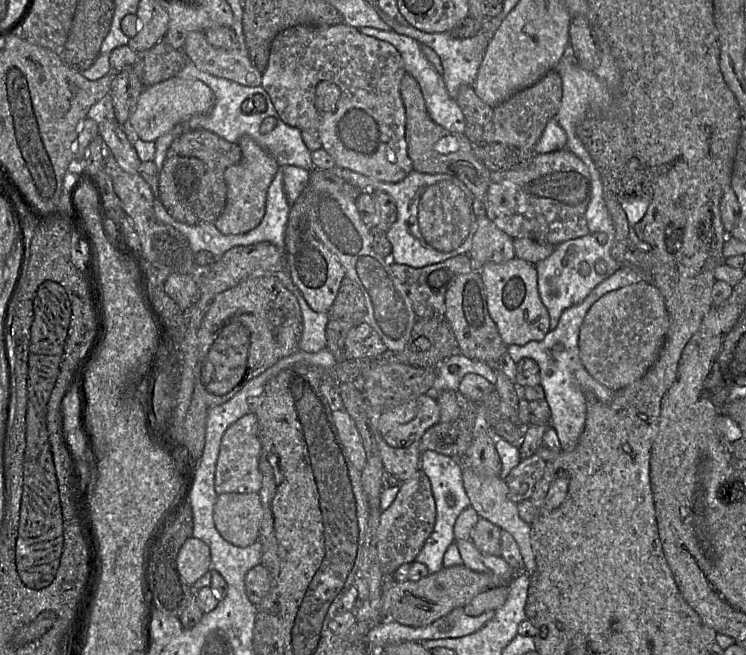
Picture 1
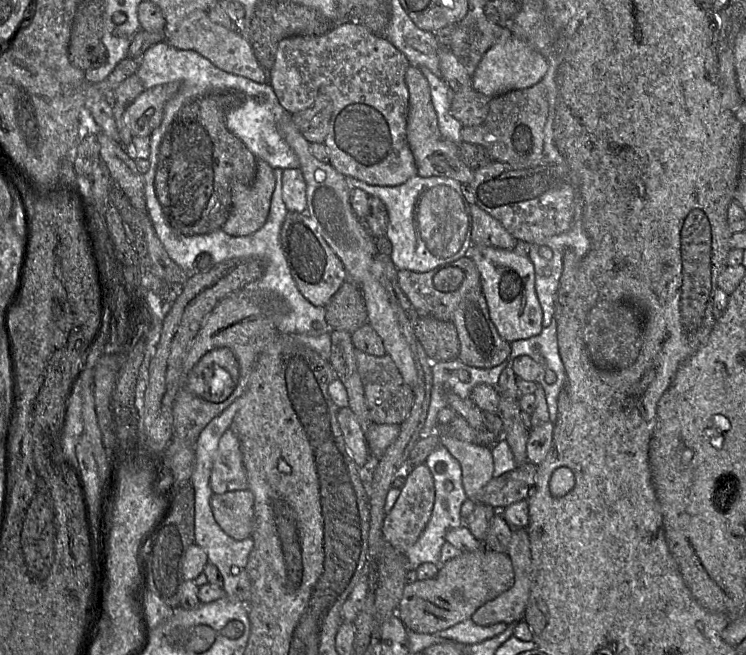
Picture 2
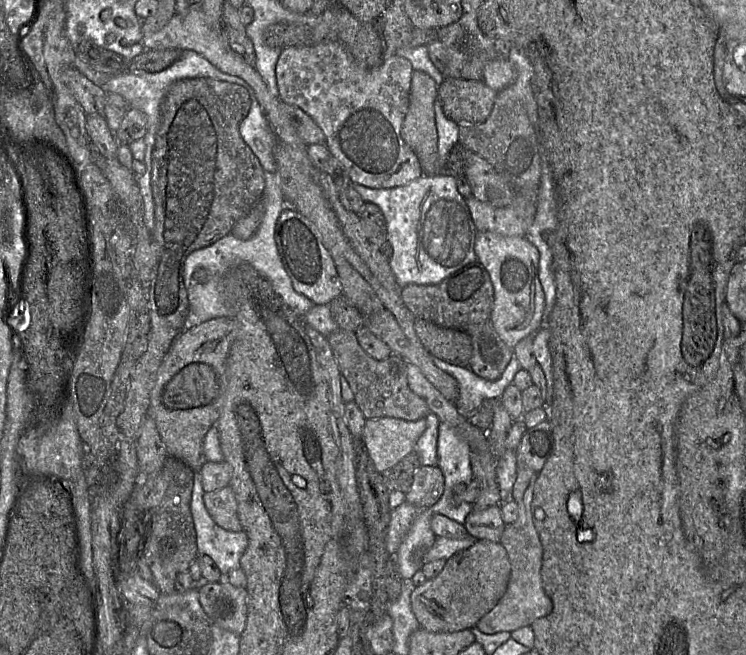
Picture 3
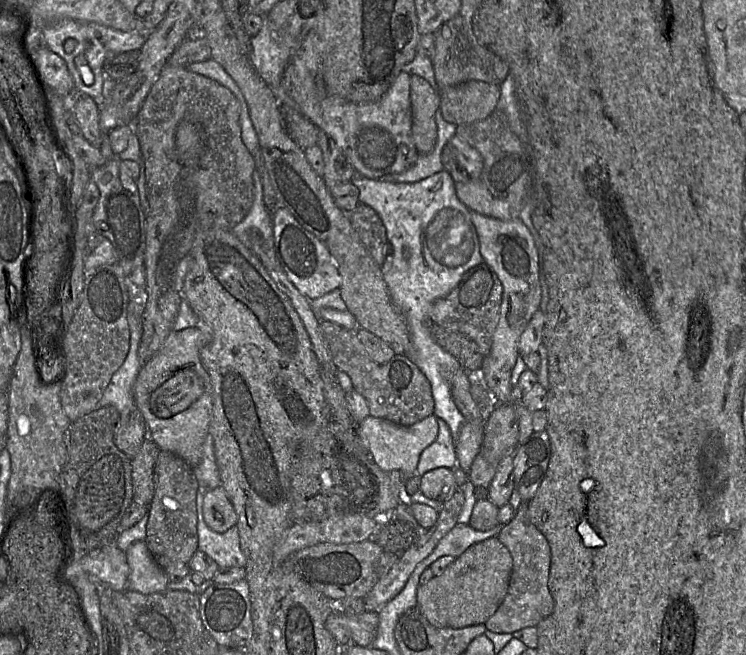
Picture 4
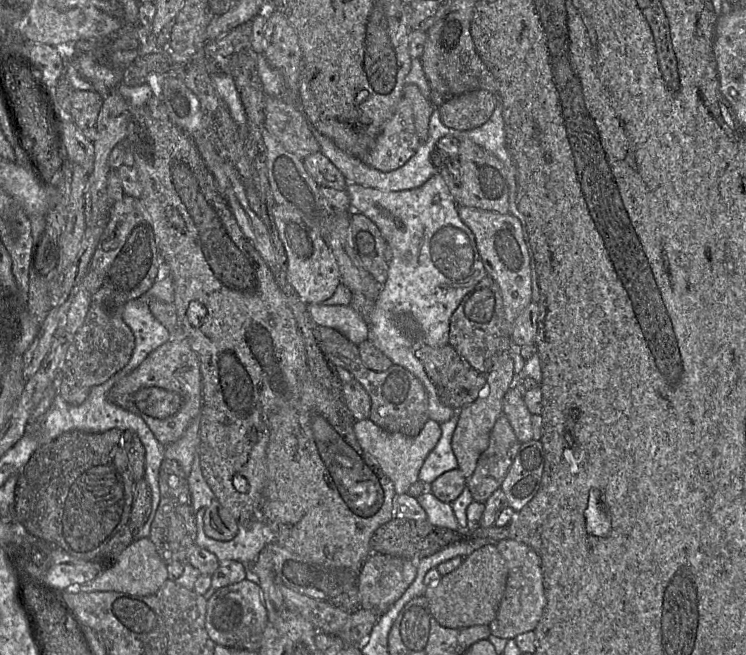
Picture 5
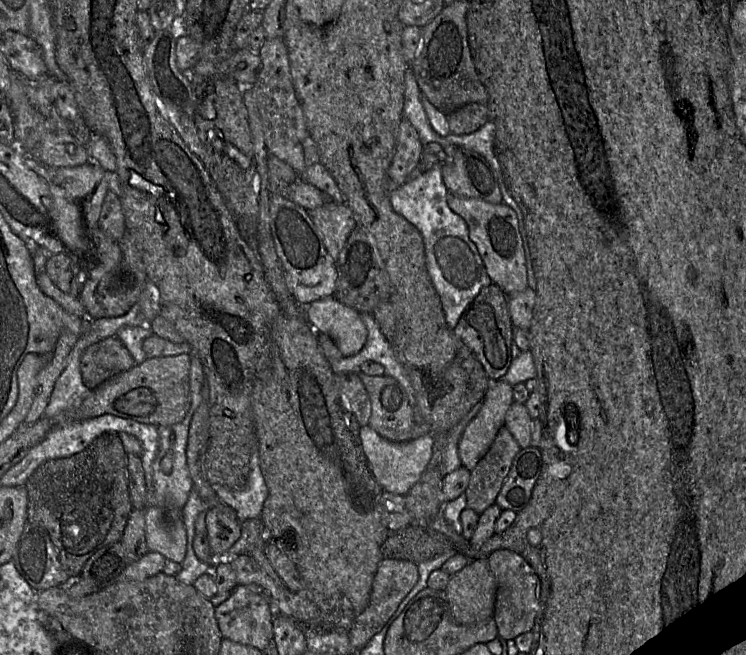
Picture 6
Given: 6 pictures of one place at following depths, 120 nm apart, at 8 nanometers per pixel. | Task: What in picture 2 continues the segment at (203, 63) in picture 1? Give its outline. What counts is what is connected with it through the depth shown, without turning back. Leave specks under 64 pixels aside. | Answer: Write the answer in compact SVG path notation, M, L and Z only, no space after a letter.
M194 11L180 23L177 30L165 42L180 50L194 50L217 69L265 84L265 73L259 65L251 44L240 32L231 31L213 23L208 12Z

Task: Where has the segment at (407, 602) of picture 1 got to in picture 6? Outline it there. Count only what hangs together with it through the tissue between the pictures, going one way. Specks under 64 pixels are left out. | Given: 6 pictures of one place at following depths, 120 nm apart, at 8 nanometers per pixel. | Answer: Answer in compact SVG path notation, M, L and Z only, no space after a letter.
M488 558L469 560L463 569L450 576L443 591L455 623L470 625L494 617L497 583L490 571Z

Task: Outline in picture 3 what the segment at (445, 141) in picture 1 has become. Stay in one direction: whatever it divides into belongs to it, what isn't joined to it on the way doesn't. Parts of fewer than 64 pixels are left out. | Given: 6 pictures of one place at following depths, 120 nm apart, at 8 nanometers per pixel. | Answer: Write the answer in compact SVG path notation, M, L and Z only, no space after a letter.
M414 70L412 73L409 109L405 116L401 136L405 143L416 154L423 175L435 176L439 173L448 173L440 170L438 160L438 133L435 121L434 103L438 98L438 86L425 72Z

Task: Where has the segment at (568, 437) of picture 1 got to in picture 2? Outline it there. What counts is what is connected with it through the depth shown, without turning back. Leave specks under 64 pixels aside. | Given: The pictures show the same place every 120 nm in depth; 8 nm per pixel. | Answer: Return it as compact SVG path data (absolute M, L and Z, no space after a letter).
M553 318L550 325L543 328L538 335L514 341L510 345L511 360L527 355L539 364L540 373L537 382L544 391L549 421L554 423L557 418L558 396L566 383L565 368L559 354L555 319Z

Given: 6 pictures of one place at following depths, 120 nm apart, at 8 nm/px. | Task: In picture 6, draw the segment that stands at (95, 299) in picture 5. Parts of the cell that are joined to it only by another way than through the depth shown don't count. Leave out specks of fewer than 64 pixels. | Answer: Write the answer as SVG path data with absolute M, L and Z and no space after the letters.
M117 335L90 345L80 361L83 383L91 390L135 365L133 357Z

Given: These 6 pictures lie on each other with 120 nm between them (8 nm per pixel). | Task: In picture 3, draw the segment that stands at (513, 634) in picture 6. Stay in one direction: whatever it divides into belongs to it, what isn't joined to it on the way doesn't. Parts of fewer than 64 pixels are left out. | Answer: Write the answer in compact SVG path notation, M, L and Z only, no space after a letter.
M516 465L516 476L512 498L517 503L518 516L513 523L505 525L499 541L508 553L511 574L505 594L476 624L476 627L486 634L501 631L512 632L518 628L530 626L536 619L548 615L552 610L552 601L545 593L542 585L543 549L533 524L531 511L534 484L538 474L527 465L524 467Z

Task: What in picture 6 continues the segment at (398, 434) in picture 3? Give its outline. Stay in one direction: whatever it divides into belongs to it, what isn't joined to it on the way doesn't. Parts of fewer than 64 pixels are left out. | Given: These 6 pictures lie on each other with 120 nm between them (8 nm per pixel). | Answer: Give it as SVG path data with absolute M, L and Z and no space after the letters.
M365 425L360 427L359 435L369 468L383 491L405 496L420 479L432 457L433 434L425 434L408 442L392 442Z

